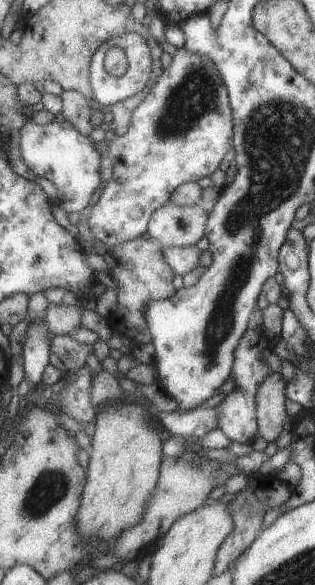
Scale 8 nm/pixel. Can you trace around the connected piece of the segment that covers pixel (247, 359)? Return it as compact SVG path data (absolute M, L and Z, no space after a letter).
M263 323L261 326L247 327L234 351L234 363L232 367L231 379L235 382L235 387L230 391L220 405L215 407L219 421L217 427L231 439L239 443L252 444L258 431L258 421L256 417L257 409L257 391L265 377L272 374L271 367L263 360L263 353L267 350L273 350L275 342L265 333Z

